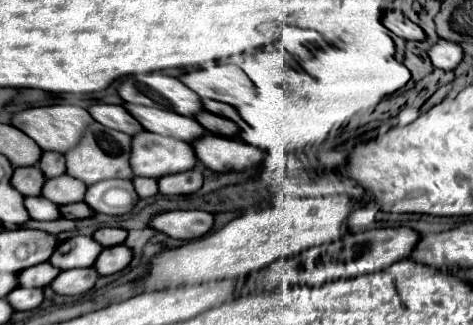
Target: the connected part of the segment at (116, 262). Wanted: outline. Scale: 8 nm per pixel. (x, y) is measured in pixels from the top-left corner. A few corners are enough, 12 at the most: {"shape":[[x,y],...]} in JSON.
{"shape":[[127,245],[107,247],[97,257],[99,275],[113,275],[133,259]]}

